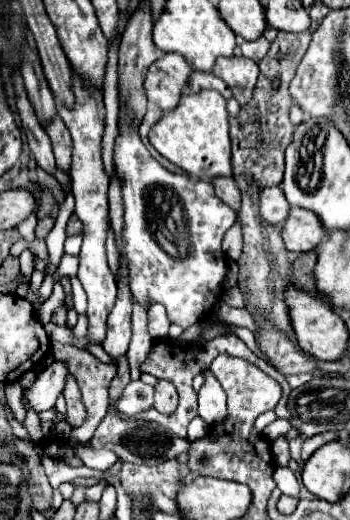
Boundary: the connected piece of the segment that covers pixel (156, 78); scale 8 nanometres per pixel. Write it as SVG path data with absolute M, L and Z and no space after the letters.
M167 52L155 60L143 80L145 94L149 102L157 104L163 112L173 110L179 104L181 94L185 92L187 76L191 66L177 52Z

